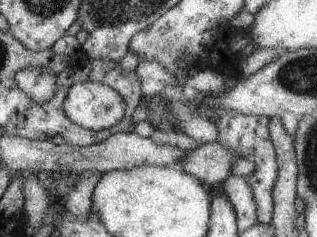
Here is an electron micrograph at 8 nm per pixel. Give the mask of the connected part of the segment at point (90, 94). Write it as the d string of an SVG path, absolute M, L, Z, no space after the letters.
M94 81L73 84L63 105L72 122L93 131L112 128L127 114L122 95L111 86Z

